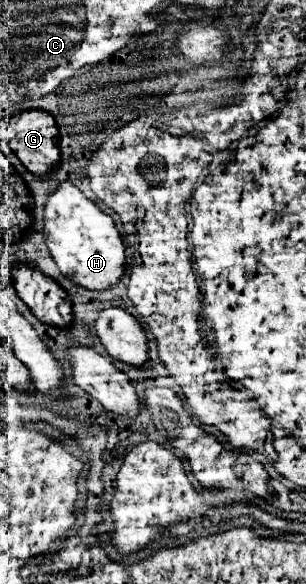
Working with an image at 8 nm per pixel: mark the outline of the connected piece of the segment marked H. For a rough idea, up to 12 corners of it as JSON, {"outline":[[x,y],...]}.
{"outline":[[71,181],[43,207],[65,277],[107,289],[125,269],[109,215]]}

